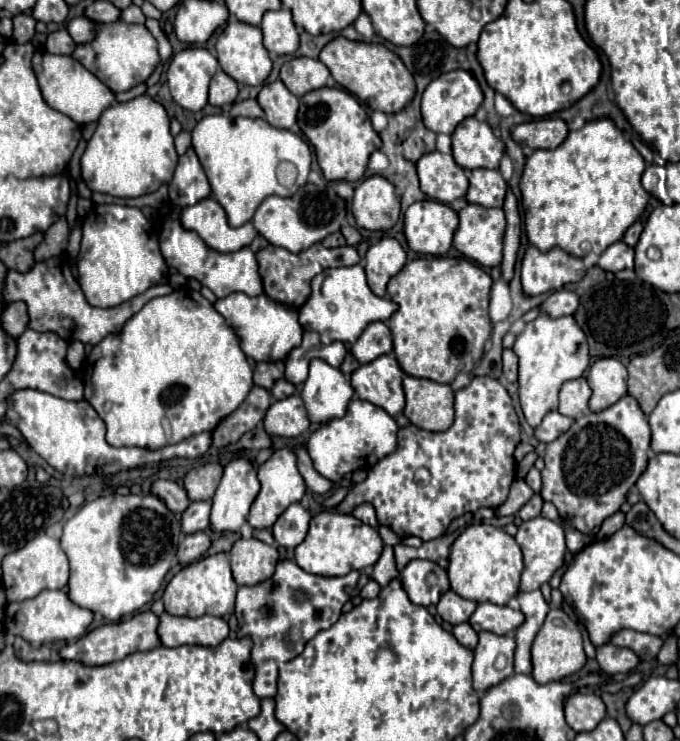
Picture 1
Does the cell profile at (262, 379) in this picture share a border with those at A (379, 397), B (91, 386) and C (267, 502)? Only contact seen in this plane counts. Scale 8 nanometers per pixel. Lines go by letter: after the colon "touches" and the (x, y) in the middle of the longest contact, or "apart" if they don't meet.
A: apart
B: touches (252, 377)
C: apart

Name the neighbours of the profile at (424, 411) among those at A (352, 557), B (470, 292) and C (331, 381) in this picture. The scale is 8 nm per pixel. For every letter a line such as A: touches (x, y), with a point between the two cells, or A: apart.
A: apart
B: touches (427, 378)
C: apart

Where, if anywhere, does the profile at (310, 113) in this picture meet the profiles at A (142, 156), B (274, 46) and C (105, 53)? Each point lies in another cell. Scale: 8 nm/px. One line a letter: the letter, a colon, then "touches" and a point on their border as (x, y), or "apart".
A: apart
B: apart
C: apart

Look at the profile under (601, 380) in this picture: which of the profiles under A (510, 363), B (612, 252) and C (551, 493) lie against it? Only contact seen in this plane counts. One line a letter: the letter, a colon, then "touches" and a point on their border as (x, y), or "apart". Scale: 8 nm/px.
A: apart
B: apart
C: touches (607, 406)

